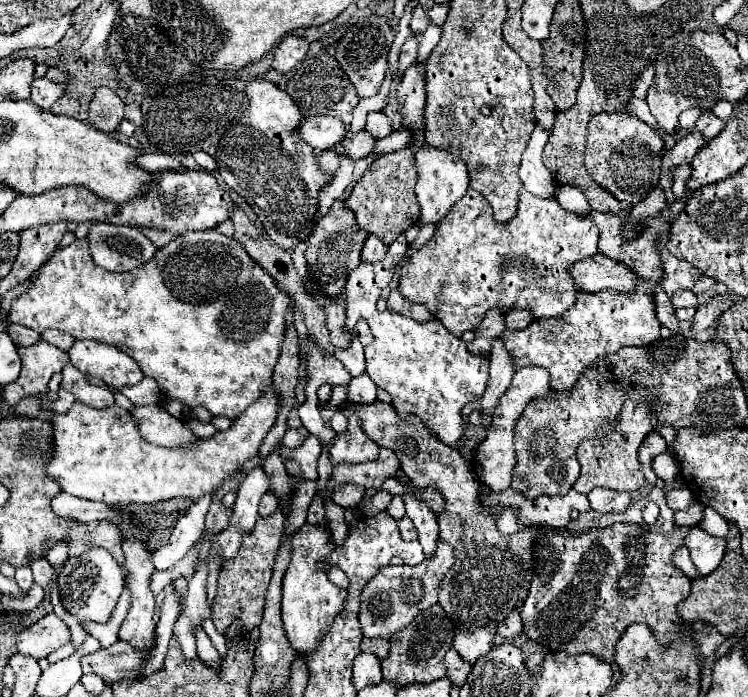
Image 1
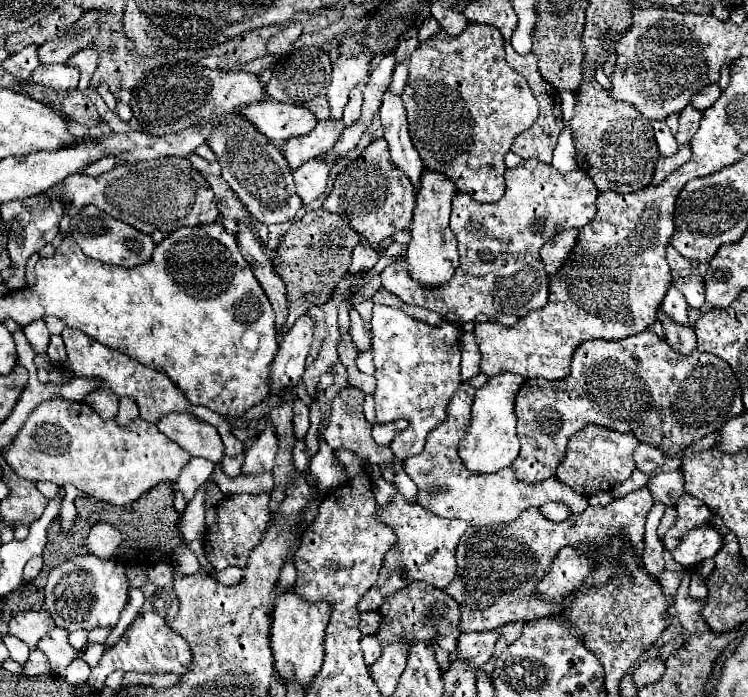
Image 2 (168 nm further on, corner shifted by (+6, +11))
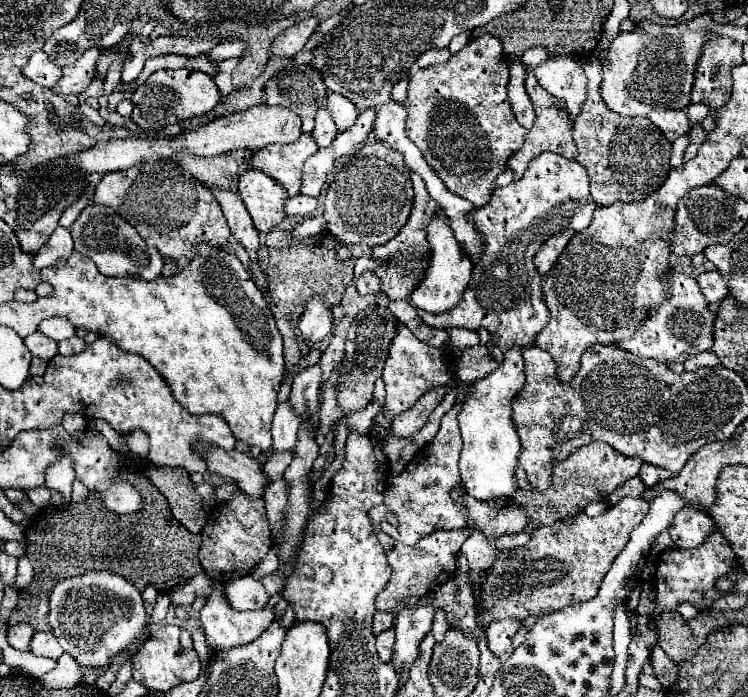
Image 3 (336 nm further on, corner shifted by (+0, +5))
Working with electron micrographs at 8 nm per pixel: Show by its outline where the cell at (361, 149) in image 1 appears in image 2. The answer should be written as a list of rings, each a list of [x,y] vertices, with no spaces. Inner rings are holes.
[[[342,118],[340,120],[320,120],[308,136],[288,140],[288,144],[282,148],[282,152],[288,158],[290,168],[294,170],[300,164],[308,162],[310,158],[332,150],[334,144],[340,140],[344,128],[346,128],[346,124]]]

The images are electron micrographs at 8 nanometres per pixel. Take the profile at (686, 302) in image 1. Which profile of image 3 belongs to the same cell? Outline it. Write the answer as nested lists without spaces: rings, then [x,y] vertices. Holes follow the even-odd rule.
[[[718,270],[704,272],[704,274],[700,274],[696,280],[698,280],[698,284],[700,284],[702,294],[704,294],[706,300],[712,302],[712,304],[722,302],[722,298],[726,298],[726,296],[730,294],[728,284],[726,284],[724,276],[722,276]]]

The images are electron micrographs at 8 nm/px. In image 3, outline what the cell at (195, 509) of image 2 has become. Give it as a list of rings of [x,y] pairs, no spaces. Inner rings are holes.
[[[272,452],[268,462],[264,464],[264,474],[270,478],[270,480],[278,480],[282,478],[286,466],[290,464],[292,460],[292,452]]]

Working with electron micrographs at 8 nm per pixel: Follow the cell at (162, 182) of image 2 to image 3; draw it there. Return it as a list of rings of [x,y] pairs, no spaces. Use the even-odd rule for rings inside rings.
[[[156,160],[128,170],[108,172],[96,186],[94,202],[106,204],[124,216],[144,242],[156,246],[164,264],[174,262],[176,272],[186,268],[194,258],[198,244],[206,242],[214,248],[224,248],[230,240],[230,228],[212,192],[172,160]]]

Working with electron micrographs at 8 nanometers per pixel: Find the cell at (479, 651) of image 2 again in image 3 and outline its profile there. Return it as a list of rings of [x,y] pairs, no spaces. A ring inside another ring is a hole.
[[[506,618],[500,622],[492,622],[486,628],[486,638],[488,638],[488,646],[496,656],[502,656],[510,650],[514,634],[520,630],[522,620],[520,618]]]

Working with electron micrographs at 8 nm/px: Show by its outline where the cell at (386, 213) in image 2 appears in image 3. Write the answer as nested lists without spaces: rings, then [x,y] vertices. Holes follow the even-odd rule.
[[[382,142],[362,146],[336,174],[324,200],[324,218],[328,232],[346,244],[386,244],[406,224],[412,210],[414,190],[410,170],[400,154],[394,154]]]

